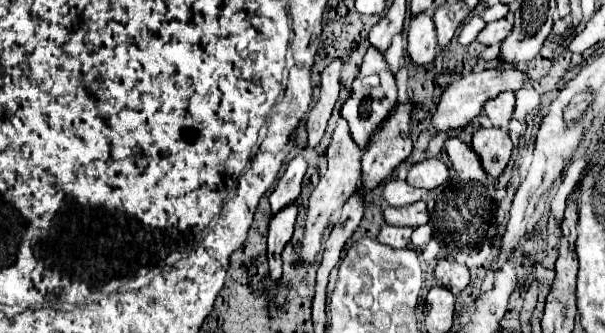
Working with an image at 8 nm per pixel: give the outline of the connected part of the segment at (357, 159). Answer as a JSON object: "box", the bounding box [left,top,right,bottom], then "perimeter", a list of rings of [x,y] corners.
{"box":[299,120,363,266],"perimeter":[[[345,120],[337,122],[337,128],[333,132],[331,144],[325,152],[327,156],[327,172],[315,186],[315,190],[309,194],[309,204],[307,204],[307,218],[305,218],[305,232],[301,238],[301,250],[299,250],[299,266],[311,266],[319,254],[321,248],[321,236],[327,224],[331,222],[333,214],[343,208],[343,204],[355,194],[359,180],[361,180],[361,156],[363,150],[359,152],[357,146],[353,146],[353,138],[349,138],[349,128],[345,126]]]}

